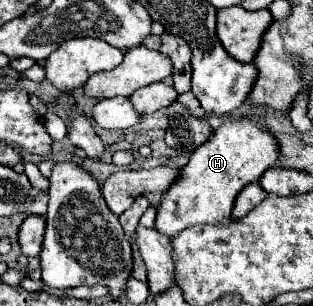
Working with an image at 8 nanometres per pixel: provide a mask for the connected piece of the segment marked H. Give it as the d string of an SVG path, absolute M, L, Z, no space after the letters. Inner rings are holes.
M247 117L227 119L203 145L195 149L189 163L181 169L179 181L167 193L163 193L161 205L157 209L155 229L159 229L163 235L175 237L179 231L193 225L227 221L235 195L247 183L257 181L263 171L275 167L277 159L279 141L265 123Z

